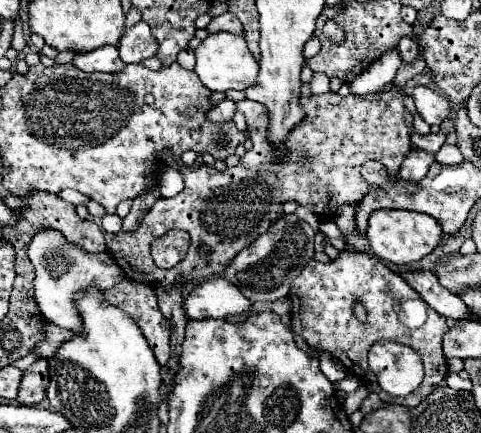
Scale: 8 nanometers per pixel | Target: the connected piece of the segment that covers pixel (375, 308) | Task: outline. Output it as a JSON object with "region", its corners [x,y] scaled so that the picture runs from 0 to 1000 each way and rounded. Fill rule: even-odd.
{"region":[[[707,580],[703,598],[665,607],[657,598],[644,598],[640,612],[628,621],[628,630],[607,649],[599,686],[607,695],[607,769],[624,774],[644,806],[653,811],[682,811],[690,815],[711,843],[740,871],[765,866],[765,838],[761,838],[761,811],[773,792],[790,783],[811,783],[827,792],[848,792],[865,815],[869,811],[898,811],[898,824],[877,824],[881,838],[881,880],[873,885],[869,903],[857,903],[848,917],[815,917],[802,903],[790,898],[782,880],[773,880],[773,903],[790,912],[798,931],[827,931],[840,940],[865,940],[865,931],[881,926],[902,894],[931,866],[931,843],[919,815],[919,778],[923,764],[931,764],[927,737],[898,718],[890,709],[890,737],[869,760],[848,760],[832,746],[819,695],[823,691],[873,691],[857,663],[840,654],[840,644],[811,626],[790,598],[782,598],[769,584],[753,580]],[[748,700],[761,714],[761,746],[744,741],[744,732],[732,718],[732,704]],[[761,848],[761,852],[748,852]]]}

